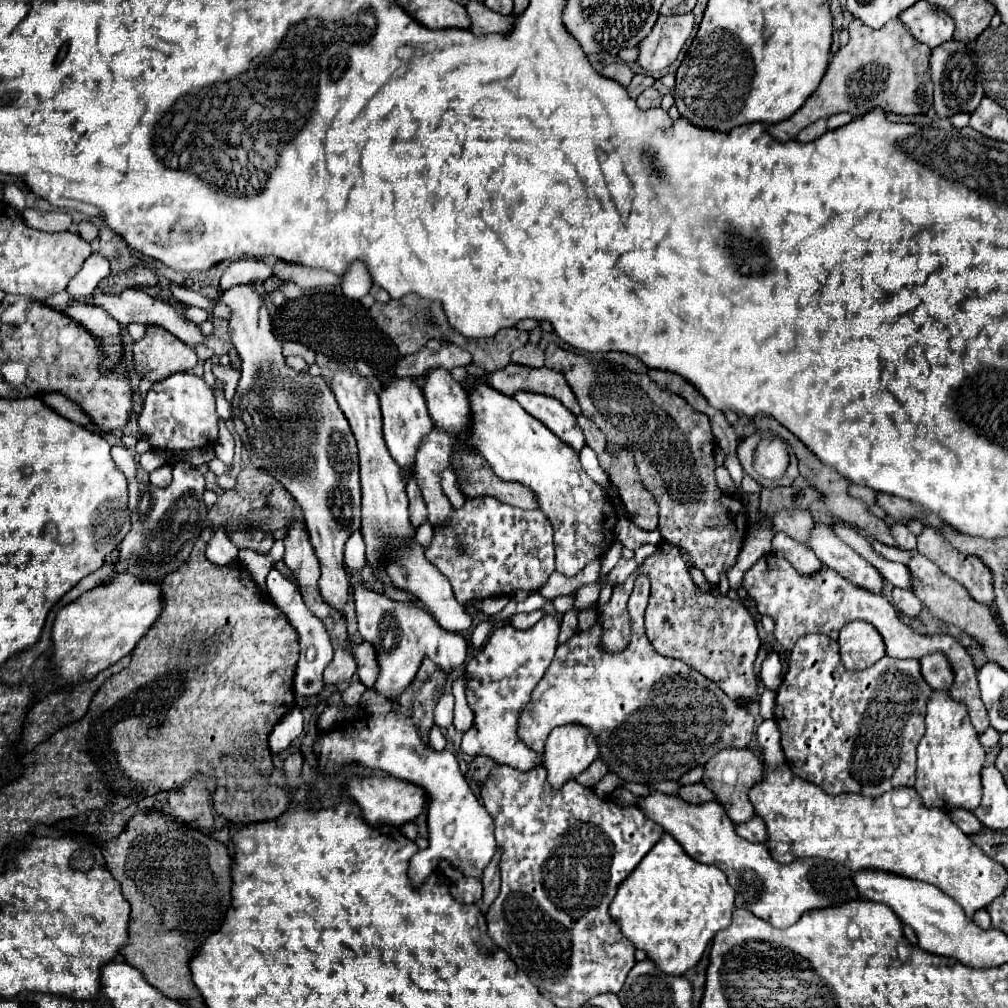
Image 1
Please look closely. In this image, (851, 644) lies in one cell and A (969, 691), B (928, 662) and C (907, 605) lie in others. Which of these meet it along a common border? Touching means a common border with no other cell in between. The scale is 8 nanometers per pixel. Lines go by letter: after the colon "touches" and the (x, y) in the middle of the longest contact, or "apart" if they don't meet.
A: touches (872, 625)
B: apart
C: apart

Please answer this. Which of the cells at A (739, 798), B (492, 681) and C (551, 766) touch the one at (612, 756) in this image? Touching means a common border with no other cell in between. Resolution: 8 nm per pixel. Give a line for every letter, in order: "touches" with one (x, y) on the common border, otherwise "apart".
A: touches (722, 750)
B: touches (527, 703)
C: touches (579, 726)

